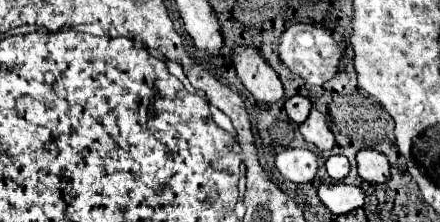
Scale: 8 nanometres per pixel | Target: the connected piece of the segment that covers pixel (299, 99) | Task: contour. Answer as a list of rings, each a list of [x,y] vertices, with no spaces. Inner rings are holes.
[[[294,95],[294,97],[286,99],[284,107],[286,107],[286,113],[288,113],[288,117],[290,117],[294,123],[302,123],[302,121],[308,117],[308,113],[310,113],[310,107],[312,107],[312,103],[310,103],[310,99],[308,99],[308,97]]]

